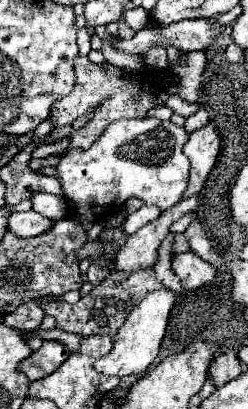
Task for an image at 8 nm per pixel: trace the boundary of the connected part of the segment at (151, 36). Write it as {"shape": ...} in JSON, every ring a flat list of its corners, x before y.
{"shape":[[206,18,182,20,182,22,168,24,168,26,148,26,136,32,132,40,118,40,114,48,120,52,138,54,138,56,144,56,146,50,154,46,162,46,162,48,174,46,186,52,206,50,220,32,222,28,212,28]]}

